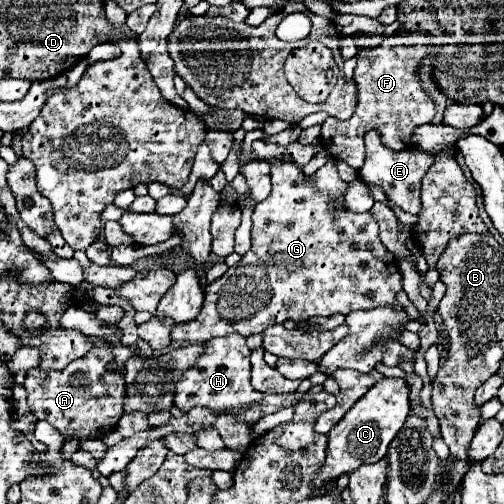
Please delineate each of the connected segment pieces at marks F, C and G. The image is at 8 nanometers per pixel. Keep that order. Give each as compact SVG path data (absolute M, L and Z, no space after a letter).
M378 45L378 47L360 49L358 65L354 69L354 81L358 85L358 105L356 105L356 111L354 111L354 115L348 121L338 121L334 117L328 117L322 123L322 137L320 137L322 147L328 153L332 153L334 159L342 159L350 167L354 167L354 169L360 169L360 165L364 163L364 139L362 137L370 129L378 129L382 139L384 139L384 143L390 149L396 149L396 151L406 149L410 145L412 131L418 125L430 123L434 119L434 115L436 115L436 105L434 105L432 97L422 89L420 73L418 73L420 63L424 61L424 57L430 55L432 49L434 49L434 45L412 45L412 47L384 47L384 45Z
M382 377L364 397L360 397L354 407L340 419L338 425L328 433L326 463L322 465L316 487L322 487L324 481L336 479L342 473L352 473L364 463L376 463L388 453L392 437L404 427L406 417L410 415L410 387L404 379Z
M328 159L328 163L324 167L320 167L312 177L306 177L298 165L292 165L288 161L272 161L270 173L272 173L272 193L262 203L256 205L254 215L252 215L252 247L250 247L250 251L236 265L228 267L228 271L222 277L218 277L218 281L208 283L200 315L196 319L192 319L192 321L186 321L182 325L174 325L172 327L172 331L170 331L172 345L206 343L206 341L210 341L214 337L226 337L226 335L232 335L232 333L240 333L240 335L248 337L252 333L262 333L268 325L284 323L286 319L292 319L292 321L298 323L298 321L306 321L306 319L316 317L316 315L324 315L324 317L330 317L334 313L348 315L350 311L356 311L356 309L374 309L378 305L392 305L396 293L402 289L402 275L400 275L400 269L398 269L398 261L382 245L382 241L378 237L378 223L372 217L372 213L370 211L366 211L366 213L354 213L354 211L350 211L350 209L344 207L344 193L346 193L348 183L340 179L334 159Z

